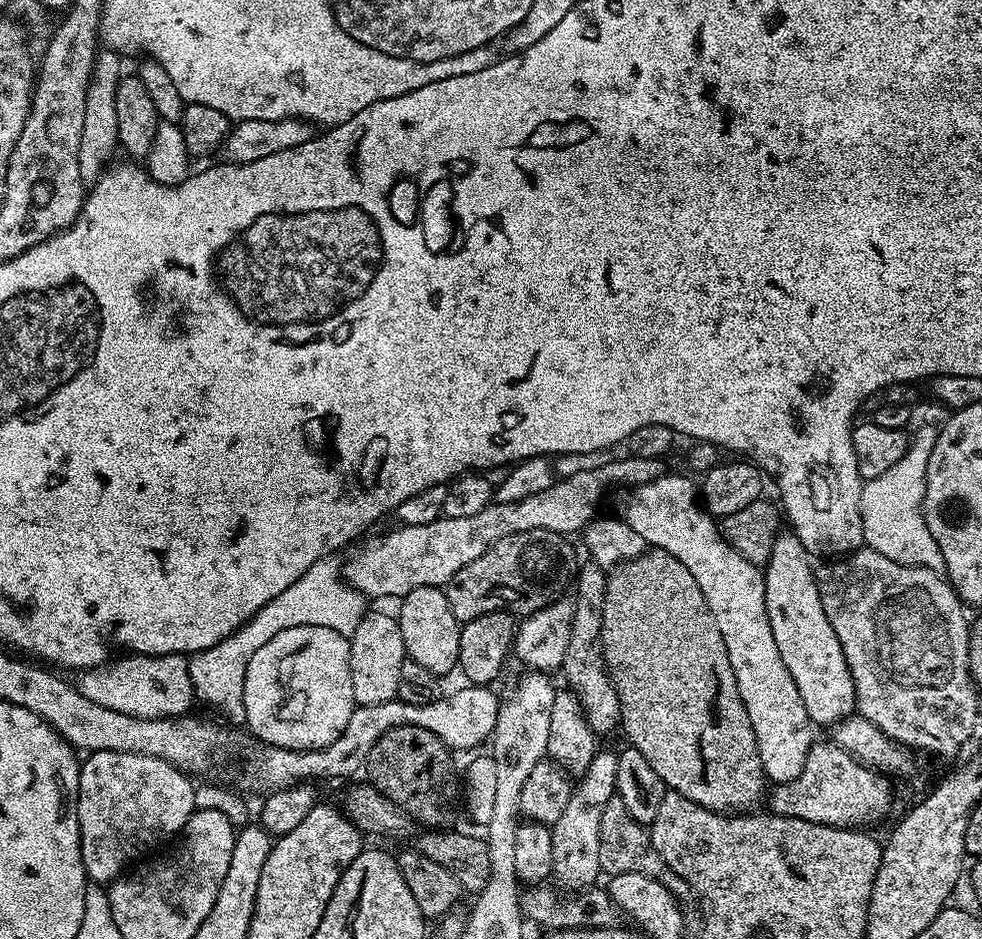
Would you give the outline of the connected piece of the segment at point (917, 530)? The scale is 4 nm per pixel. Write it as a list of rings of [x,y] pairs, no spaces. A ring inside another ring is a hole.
[[[920,428],[911,437],[906,454],[886,474],[867,481],[860,489],[858,523],[864,527],[864,543],[878,554],[890,558],[890,562],[916,564],[938,573],[944,572],[942,550],[924,525],[924,491],[926,470],[930,466],[930,454],[934,450],[937,429]]]

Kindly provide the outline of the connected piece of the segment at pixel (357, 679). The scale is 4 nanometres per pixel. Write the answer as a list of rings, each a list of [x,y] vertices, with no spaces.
[[[369,611],[362,618],[362,622],[358,622],[348,645],[350,646],[350,682],[354,686],[354,698],[357,705],[377,704],[378,702],[390,702],[396,699],[398,674],[402,670],[402,662],[406,659],[399,619],[395,615],[387,616],[384,612]]]

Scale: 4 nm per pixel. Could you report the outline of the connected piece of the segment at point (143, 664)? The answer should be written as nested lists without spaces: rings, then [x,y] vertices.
[[[125,655],[116,661],[96,668],[85,669],[76,685],[84,698],[120,714],[130,714],[140,720],[178,718],[185,715],[194,703],[194,689],[189,674],[189,659],[178,655]]]

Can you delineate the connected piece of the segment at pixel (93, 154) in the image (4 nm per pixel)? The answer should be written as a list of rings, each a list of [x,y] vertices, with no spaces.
[[[101,51],[92,68],[92,77],[86,90],[86,115],[82,117],[82,142],[78,142],[78,170],[84,175],[85,185],[95,185],[106,165],[118,152],[118,114],[114,111],[114,97],[118,94],[118,82],[126,75],[125,57],[118,52]]]

